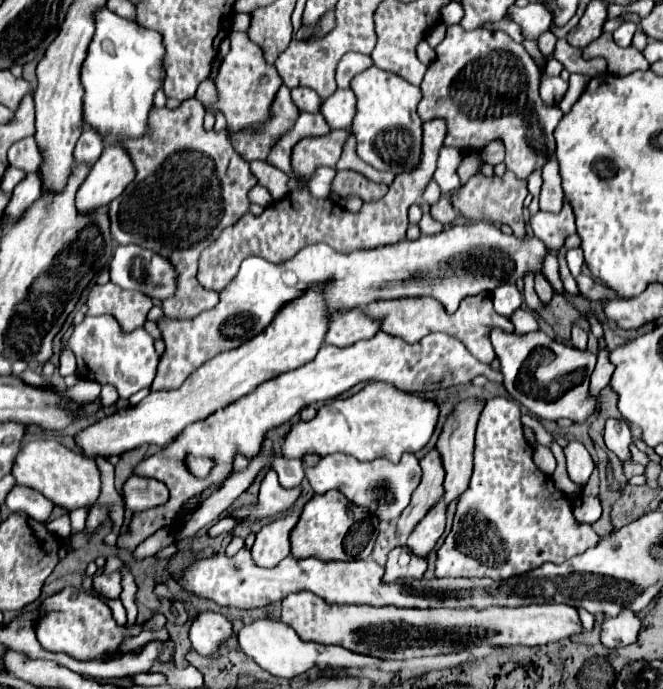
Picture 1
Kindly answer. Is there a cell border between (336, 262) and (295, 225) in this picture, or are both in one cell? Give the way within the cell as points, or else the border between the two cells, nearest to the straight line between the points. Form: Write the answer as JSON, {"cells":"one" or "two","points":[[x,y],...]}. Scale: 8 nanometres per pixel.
{"cells":"two","points":[[279,264],[289,262],[304,247],[316,243],[329,245],[338,253],[347,254],[352,253],[352,251],[374,249]]}

